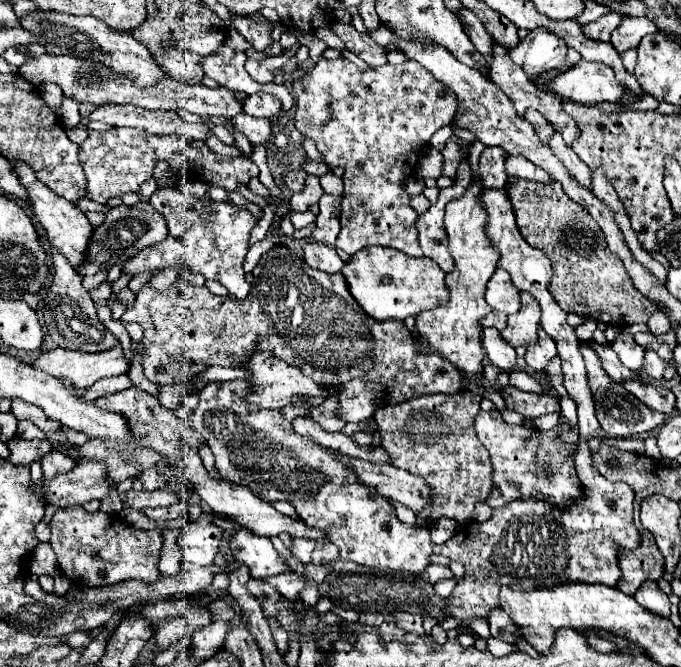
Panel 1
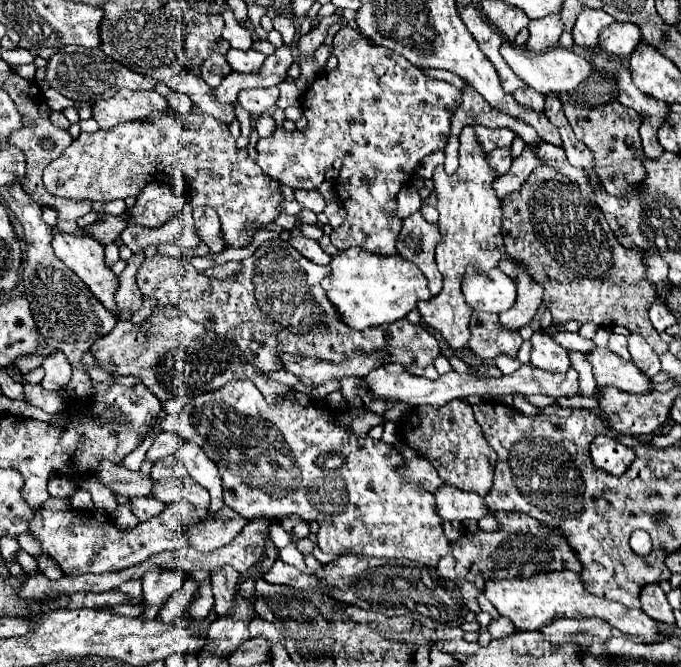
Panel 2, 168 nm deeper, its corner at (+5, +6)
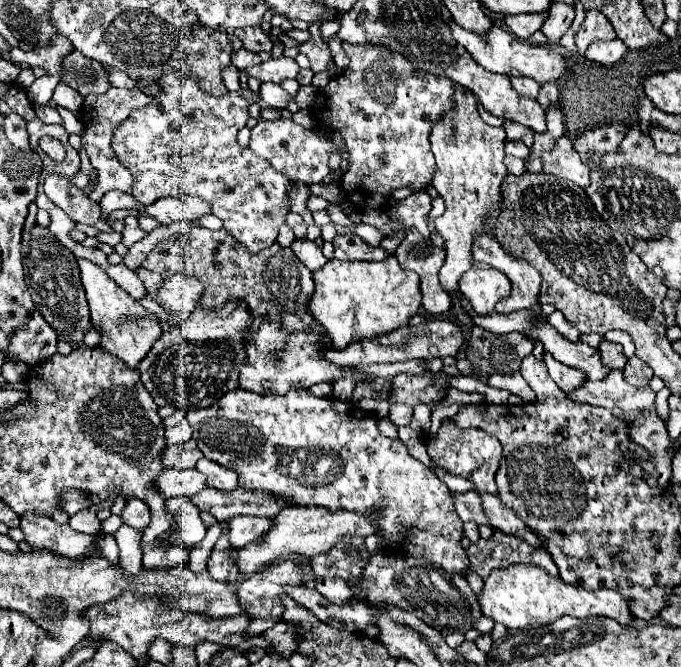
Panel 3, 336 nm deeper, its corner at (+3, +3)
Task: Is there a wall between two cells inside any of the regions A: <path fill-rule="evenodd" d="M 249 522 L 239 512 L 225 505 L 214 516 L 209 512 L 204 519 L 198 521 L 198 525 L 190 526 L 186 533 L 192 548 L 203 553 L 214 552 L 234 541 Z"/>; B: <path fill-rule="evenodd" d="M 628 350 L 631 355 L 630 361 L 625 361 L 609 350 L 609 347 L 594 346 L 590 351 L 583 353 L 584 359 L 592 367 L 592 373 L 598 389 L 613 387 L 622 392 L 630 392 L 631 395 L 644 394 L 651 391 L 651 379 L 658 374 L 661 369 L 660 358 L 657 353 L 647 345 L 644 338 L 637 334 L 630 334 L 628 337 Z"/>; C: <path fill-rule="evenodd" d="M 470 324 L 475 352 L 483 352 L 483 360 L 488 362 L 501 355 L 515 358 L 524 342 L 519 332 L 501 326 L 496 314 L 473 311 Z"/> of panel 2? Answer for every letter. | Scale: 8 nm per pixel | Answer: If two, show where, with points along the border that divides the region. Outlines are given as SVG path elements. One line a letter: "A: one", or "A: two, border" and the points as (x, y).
A: one
B: two, border (629, 361), (640, 369), (651, 378)
C: one

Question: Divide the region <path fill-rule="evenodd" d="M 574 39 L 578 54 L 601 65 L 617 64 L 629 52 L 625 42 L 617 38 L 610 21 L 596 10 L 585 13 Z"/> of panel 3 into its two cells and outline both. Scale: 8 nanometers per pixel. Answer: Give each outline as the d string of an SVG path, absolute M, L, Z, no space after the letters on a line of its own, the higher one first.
M596 10L585 13L585 19L575 35L575 45L578 54L584 55L585 50L593 41L610 41L616 39L616 31L604 15Z
M616 38L610 41L593 41L593 44L585 50L584 56L587 57L587 60L594 61L597 64L614 65L623 59L627 52L629 52L629 48L625 42Z

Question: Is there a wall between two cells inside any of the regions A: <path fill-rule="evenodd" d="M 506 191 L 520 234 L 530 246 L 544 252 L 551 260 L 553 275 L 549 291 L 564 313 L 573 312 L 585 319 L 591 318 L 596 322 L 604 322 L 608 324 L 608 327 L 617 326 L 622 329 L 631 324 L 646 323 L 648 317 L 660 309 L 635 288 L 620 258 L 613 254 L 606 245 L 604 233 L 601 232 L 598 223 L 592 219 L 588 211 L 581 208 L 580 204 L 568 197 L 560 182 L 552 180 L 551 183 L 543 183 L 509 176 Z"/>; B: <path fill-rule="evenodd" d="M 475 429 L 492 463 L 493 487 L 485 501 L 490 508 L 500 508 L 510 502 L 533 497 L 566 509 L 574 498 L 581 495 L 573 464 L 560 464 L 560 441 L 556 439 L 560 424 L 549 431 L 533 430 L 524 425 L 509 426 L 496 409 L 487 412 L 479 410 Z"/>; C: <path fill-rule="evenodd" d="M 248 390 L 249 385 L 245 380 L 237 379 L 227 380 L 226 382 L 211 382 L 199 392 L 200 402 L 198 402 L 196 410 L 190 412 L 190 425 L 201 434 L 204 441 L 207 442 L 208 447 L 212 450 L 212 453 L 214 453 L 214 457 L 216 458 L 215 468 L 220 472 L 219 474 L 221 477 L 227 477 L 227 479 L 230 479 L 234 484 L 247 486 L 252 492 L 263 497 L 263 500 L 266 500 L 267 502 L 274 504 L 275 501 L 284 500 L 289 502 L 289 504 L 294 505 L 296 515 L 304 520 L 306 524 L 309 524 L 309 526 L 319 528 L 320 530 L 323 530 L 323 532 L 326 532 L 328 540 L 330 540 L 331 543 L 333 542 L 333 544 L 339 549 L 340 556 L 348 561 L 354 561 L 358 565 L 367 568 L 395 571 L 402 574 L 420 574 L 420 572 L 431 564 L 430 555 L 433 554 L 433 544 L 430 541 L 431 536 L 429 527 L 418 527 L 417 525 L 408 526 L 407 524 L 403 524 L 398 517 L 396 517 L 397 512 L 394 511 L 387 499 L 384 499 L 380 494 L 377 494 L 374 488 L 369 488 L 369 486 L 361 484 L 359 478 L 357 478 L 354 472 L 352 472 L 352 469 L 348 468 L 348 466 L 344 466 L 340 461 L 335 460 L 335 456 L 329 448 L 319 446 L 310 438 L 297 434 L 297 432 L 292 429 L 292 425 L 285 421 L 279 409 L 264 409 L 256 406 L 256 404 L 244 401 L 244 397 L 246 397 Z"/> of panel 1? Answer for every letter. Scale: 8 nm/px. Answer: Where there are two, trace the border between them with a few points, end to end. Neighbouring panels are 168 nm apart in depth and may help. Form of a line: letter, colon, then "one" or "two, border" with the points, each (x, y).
A: one
B: one
C: one

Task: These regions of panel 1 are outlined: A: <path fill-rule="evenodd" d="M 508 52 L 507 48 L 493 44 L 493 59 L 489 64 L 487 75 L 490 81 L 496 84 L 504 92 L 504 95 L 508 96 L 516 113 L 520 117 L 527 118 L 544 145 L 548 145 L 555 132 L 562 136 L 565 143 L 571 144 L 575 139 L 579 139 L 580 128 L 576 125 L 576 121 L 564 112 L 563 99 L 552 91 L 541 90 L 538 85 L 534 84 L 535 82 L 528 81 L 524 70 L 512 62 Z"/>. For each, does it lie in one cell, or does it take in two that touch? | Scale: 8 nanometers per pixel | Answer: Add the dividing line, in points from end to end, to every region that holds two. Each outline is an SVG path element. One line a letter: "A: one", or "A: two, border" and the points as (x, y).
A: two, border (526, 116), (524, 113), (529, 108), (535, 109), (555, 131)

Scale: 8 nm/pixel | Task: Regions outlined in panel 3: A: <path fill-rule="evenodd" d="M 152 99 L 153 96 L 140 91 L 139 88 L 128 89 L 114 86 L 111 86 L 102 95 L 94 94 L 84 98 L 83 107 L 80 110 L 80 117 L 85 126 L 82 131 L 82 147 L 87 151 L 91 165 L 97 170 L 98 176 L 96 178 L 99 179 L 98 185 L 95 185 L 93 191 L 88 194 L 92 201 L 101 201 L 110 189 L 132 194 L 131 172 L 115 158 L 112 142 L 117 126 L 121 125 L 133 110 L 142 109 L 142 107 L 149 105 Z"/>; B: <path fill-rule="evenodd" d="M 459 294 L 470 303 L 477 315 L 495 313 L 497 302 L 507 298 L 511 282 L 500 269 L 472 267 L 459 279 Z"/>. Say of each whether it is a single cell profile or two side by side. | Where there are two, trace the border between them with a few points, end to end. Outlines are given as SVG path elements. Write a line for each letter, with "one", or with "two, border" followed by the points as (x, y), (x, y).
A: one
B: one

